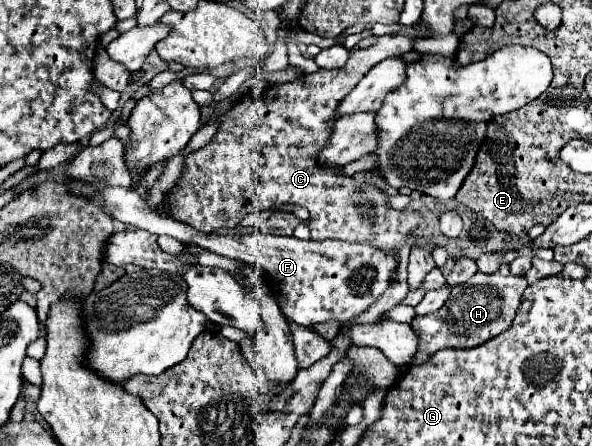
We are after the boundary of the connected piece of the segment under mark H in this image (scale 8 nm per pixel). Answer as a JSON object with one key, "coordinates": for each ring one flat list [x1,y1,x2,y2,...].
{"coordinates":[[484,275,480,283,466,283,460,287,452,287,452,295,440,311,424,317,414,317,412,327,418,333,420,347,410,365,414,363,420,365,442,347,478,347,486,339,506,331,512,325,514,313,526,287,528,283,524,277,512,277,512,275,508,279,502,279,502,275,492,277]]}

